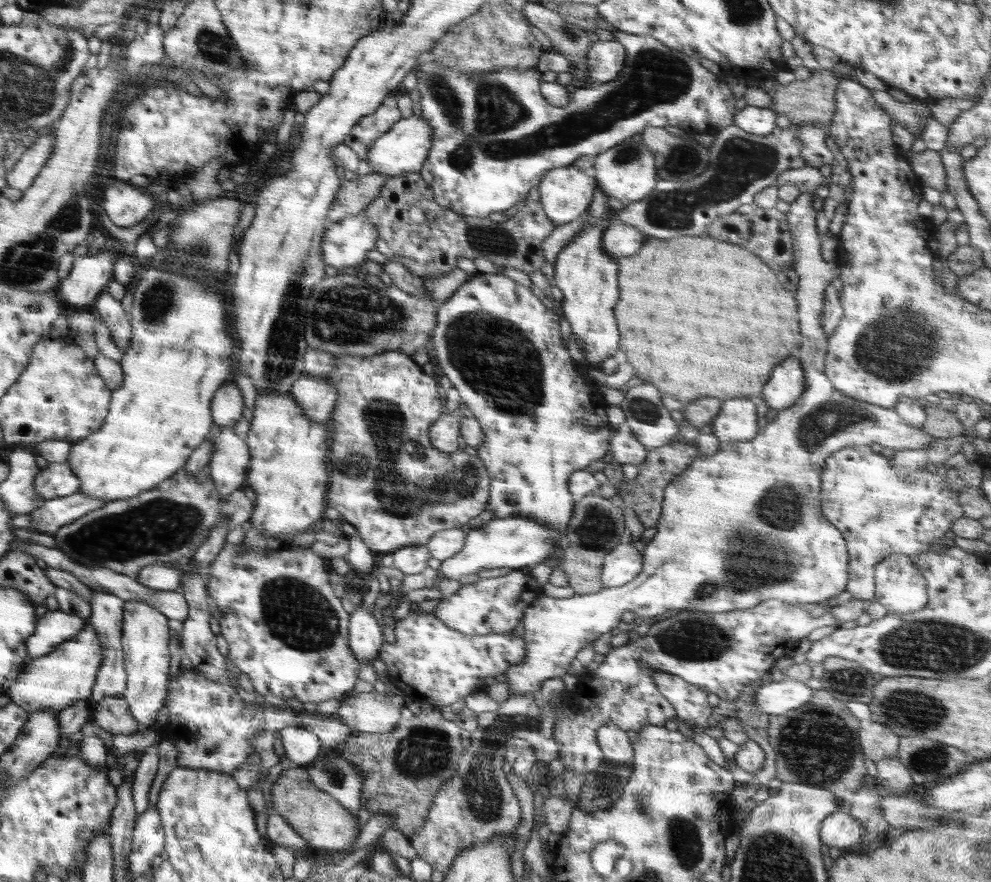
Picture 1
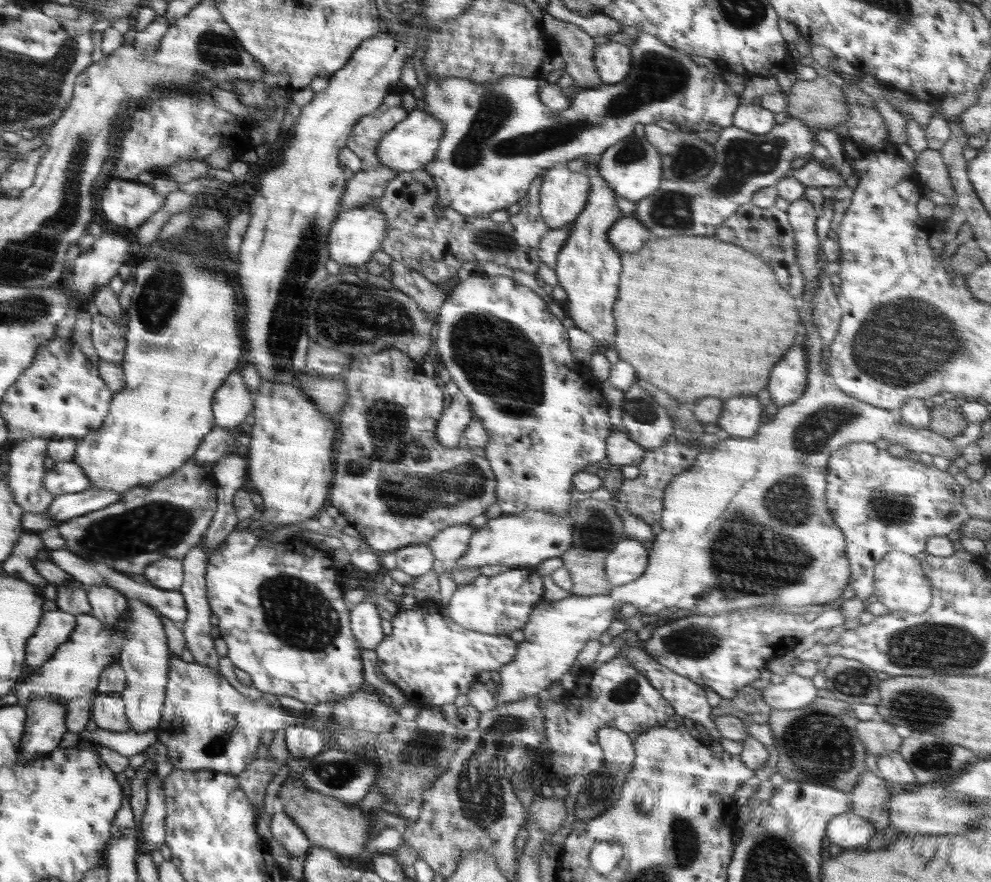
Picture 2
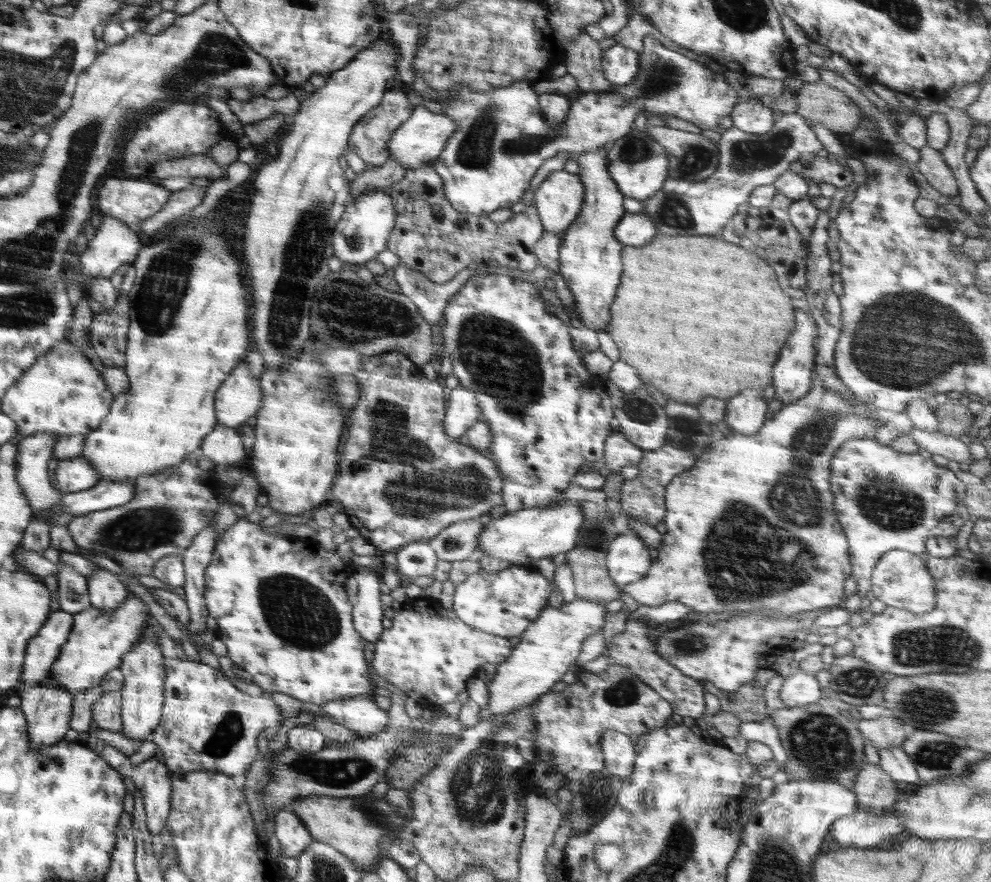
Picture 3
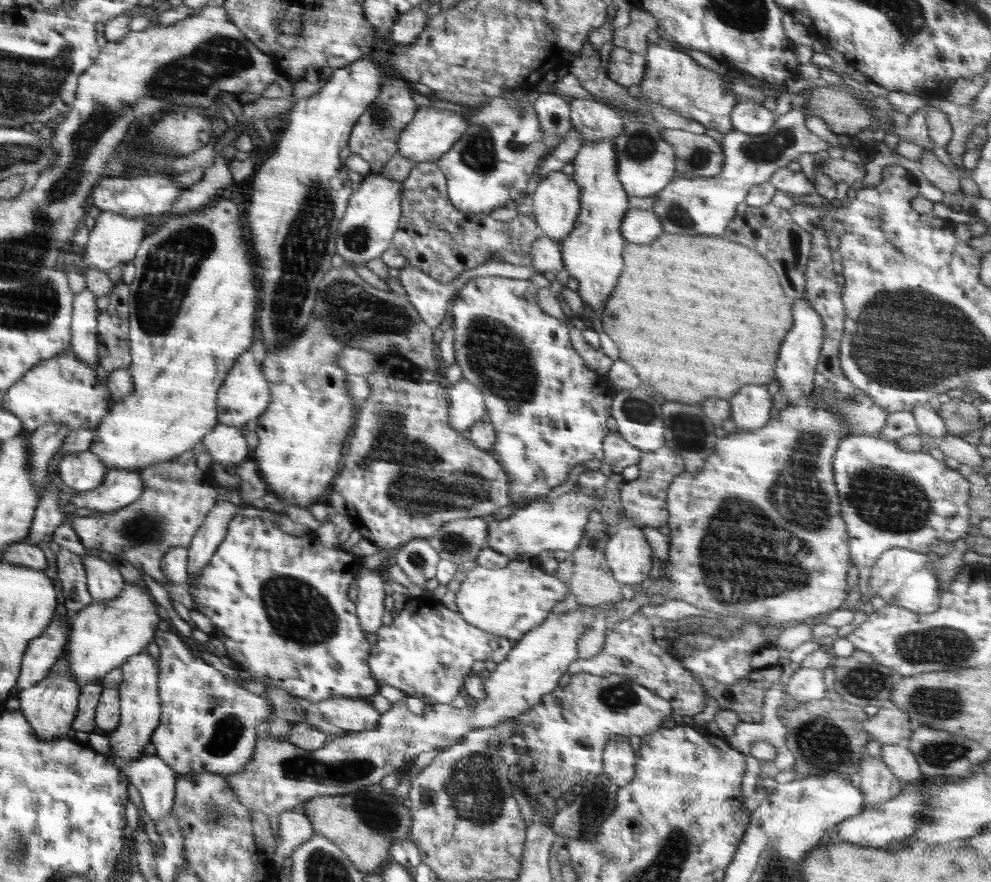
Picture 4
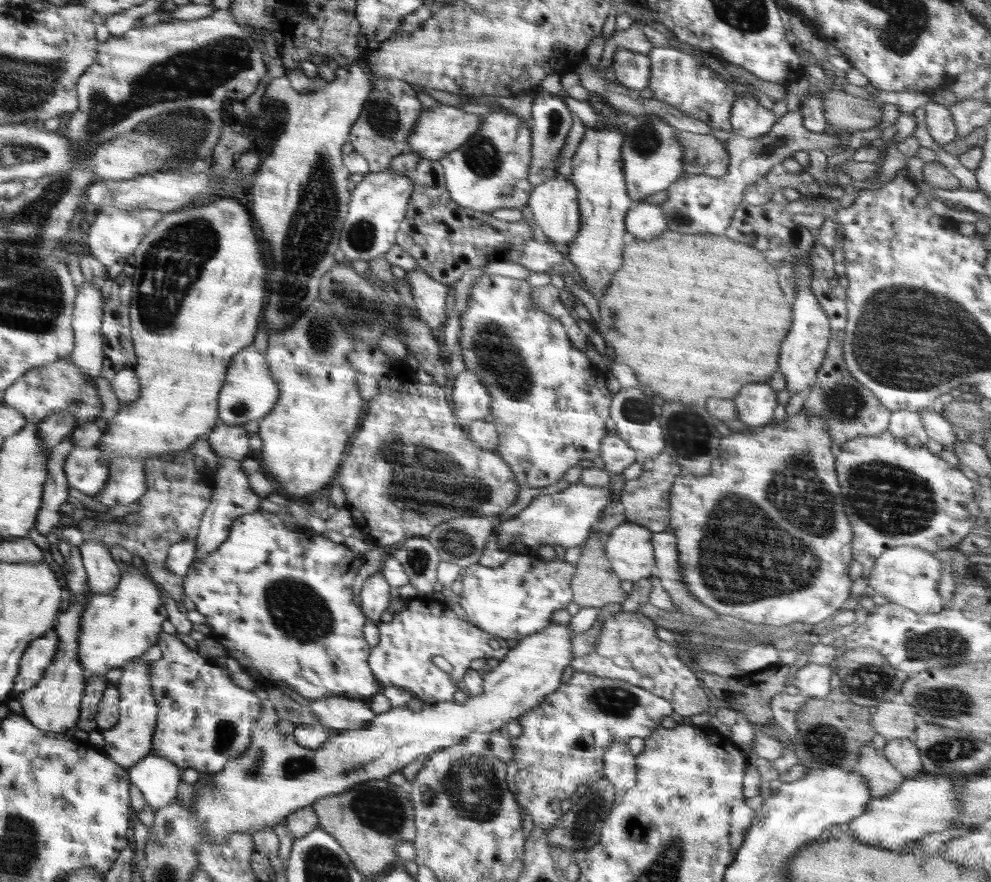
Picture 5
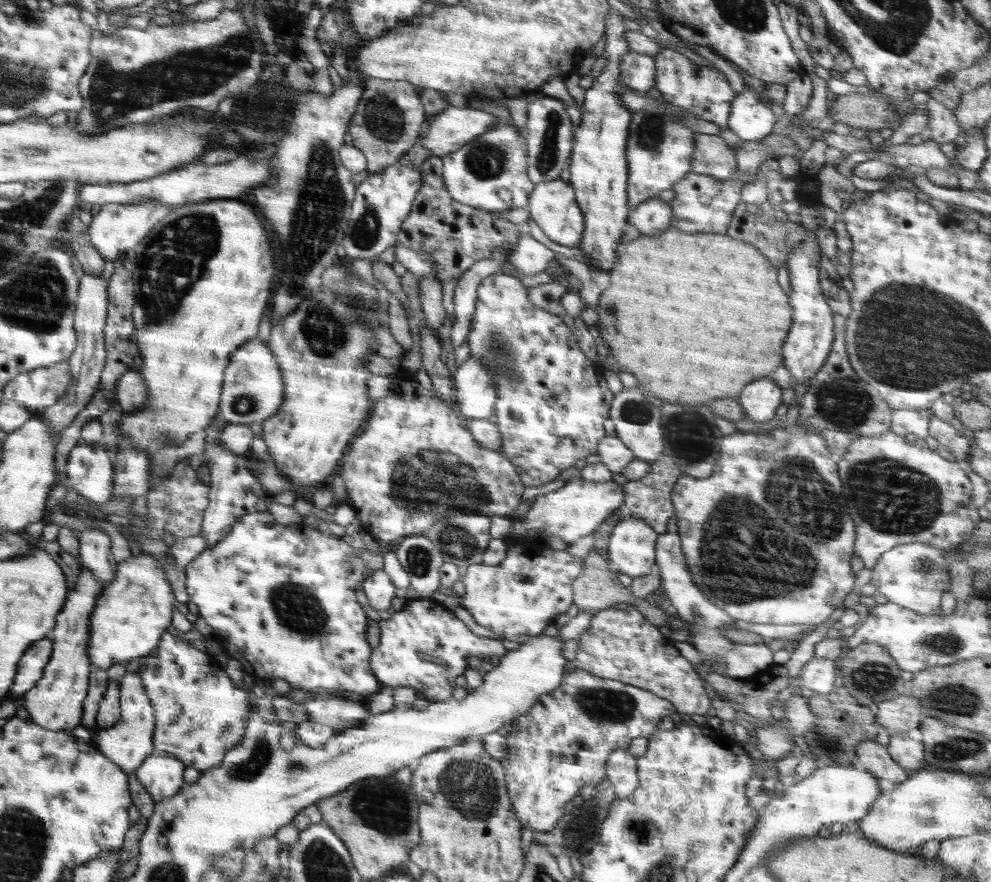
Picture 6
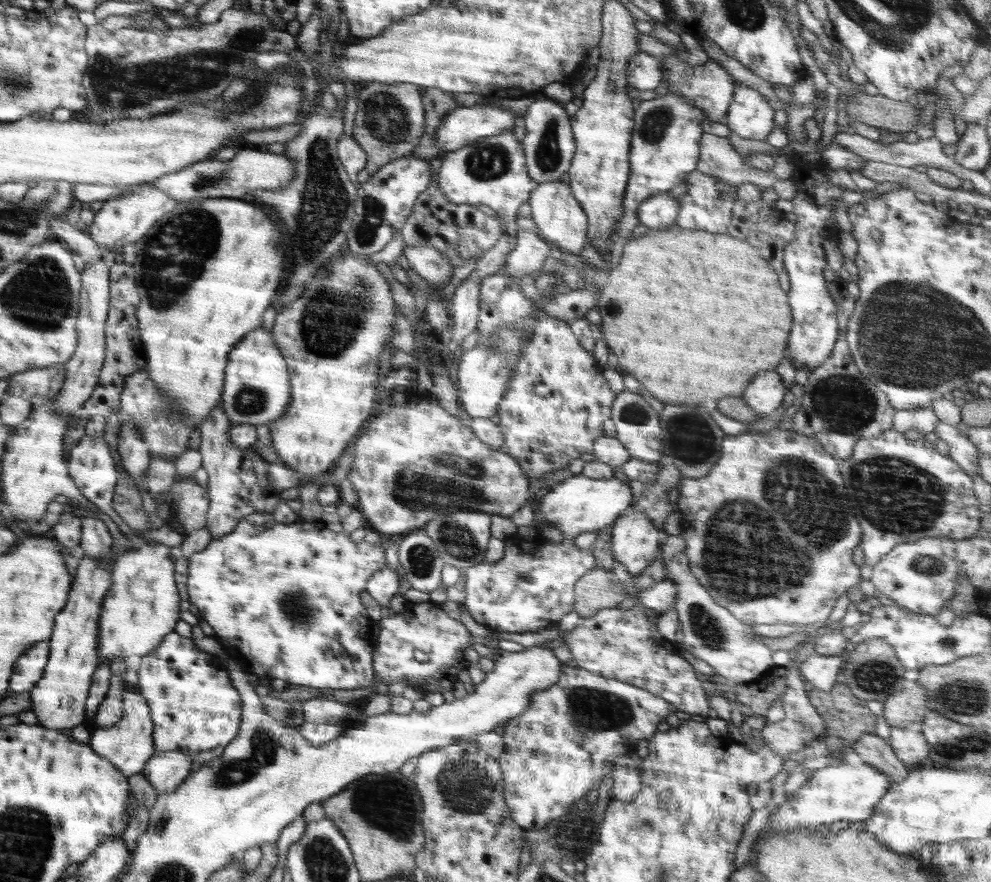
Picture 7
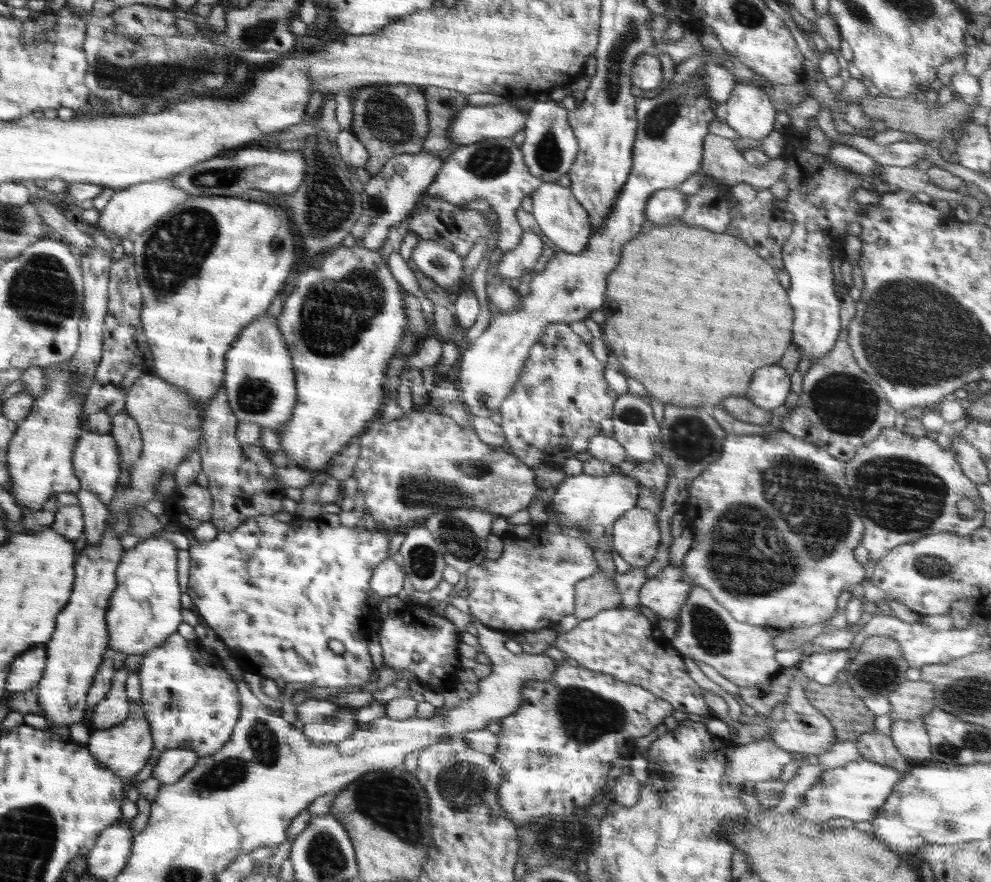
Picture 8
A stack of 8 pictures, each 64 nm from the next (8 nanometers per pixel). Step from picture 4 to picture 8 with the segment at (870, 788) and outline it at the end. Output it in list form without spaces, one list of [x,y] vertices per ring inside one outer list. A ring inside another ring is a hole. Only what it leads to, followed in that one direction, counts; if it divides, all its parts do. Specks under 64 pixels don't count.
[[[877,730],[870,731],[860,736],[855,744],[861,758],[898,769],[900,773],[907,773],[908,760],[896,748],[890,735]]]

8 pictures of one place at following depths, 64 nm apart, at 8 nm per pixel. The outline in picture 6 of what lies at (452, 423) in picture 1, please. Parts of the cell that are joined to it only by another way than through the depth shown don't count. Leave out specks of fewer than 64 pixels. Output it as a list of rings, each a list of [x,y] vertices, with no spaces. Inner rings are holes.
[[[469,354],[460,367],[453,368],[452,380],[454,394],[456,396],[456,402],[459,405],[461,416],[469,420],[494,417],[494,404],[496,404],[498,398],[498,393],[494,390],[496,390],[497,385],[490,371],[482,365],[482,359],[478,360],[478,357]]]

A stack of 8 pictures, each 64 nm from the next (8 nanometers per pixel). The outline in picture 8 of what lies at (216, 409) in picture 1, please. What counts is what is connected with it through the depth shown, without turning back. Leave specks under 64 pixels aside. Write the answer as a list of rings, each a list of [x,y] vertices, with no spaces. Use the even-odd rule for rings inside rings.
[[[266,312],[240,331],[226,353],[223,385],[228,405],[238,422],[270,427],[277,434],[280,428],[286,426],[286,422],[290,422],[298,395],[292,355],[286,347],[286,341],[282,339],[277,318]]]

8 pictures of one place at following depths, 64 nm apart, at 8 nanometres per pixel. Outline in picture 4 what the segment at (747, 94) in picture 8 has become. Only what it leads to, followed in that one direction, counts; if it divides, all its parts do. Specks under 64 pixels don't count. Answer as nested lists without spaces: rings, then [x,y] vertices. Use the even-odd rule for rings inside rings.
[[[760,99],[740,102],[734,106],[731,113],[731,124],[733,130],[746,135],[767,134],[774,125],[777,114],[763,108]]]

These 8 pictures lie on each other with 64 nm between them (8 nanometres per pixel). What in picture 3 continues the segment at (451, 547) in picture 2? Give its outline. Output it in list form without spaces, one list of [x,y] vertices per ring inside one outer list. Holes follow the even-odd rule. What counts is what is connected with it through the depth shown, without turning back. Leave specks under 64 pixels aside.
[[[478,518],[456,521],[428,540],[428,544],[438,555],[438,560],[466,560],[478,548],[478,538],[482,532],[484,524]]]

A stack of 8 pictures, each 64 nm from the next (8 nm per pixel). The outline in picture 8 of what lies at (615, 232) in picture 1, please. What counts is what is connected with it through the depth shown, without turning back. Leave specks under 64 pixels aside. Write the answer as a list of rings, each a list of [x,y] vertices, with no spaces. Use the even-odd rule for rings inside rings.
[[[676,187],[656,191],[646,202],[646,219],[654,226],[675,224],[686,210],[686,196]]]

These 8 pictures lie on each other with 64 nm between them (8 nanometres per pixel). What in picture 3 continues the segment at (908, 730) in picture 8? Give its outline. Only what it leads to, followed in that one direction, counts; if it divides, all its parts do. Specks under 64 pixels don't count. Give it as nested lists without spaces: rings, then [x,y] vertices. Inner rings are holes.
[[[902,747],[882,748],[879,752],[879,765],[896,782],[918,783],[919,776],[916,773],[914,763]]]

